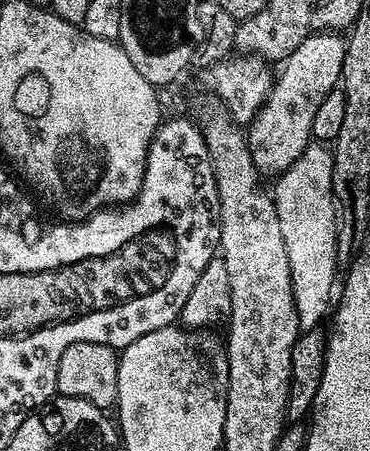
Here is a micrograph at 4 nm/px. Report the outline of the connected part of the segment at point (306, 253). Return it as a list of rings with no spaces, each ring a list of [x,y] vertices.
[[[310,145],[290,168],[273,180],[272,198],[280,217],[280,233],[284,233],[284,249],[288,249],[292,297],[296,301],[298,325],[303,332],[317,328],[325,315],[327,318],[336,295],[334,278],[338,275],[340,260],[332,193],[333,160],[329,146]]]

